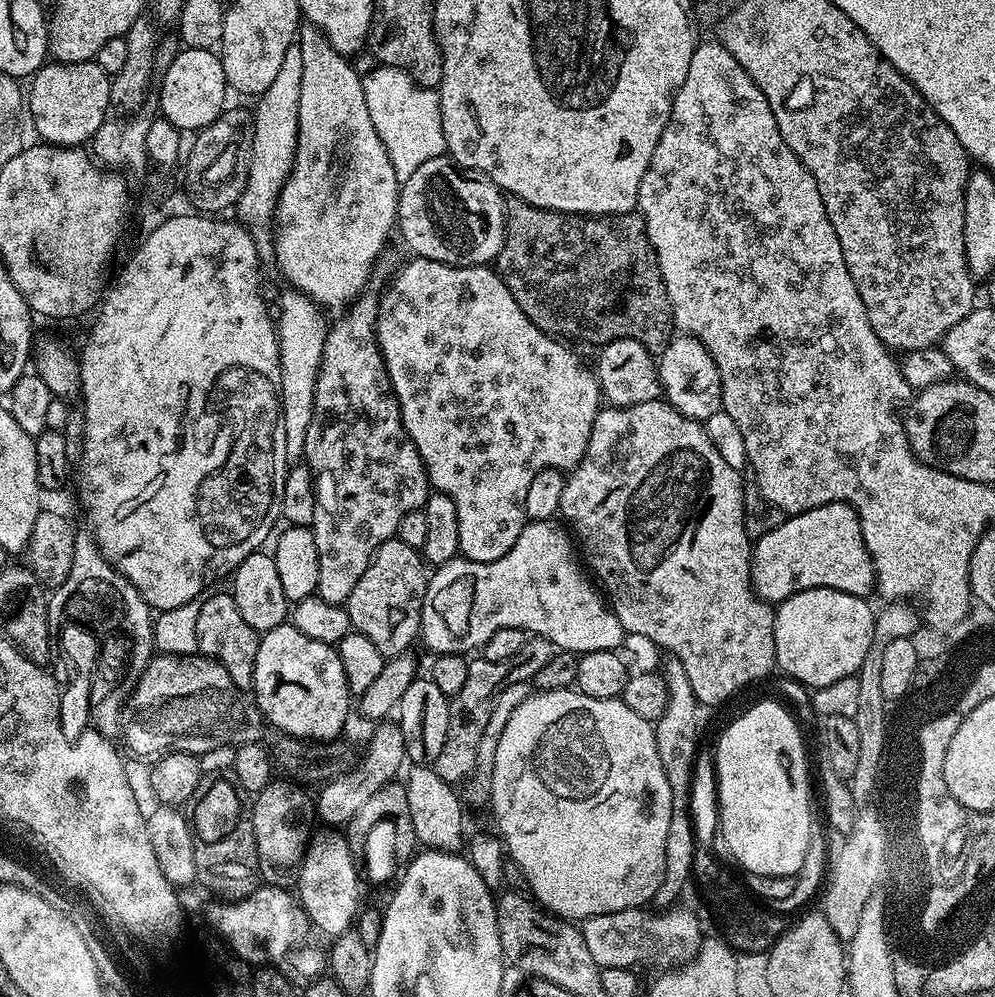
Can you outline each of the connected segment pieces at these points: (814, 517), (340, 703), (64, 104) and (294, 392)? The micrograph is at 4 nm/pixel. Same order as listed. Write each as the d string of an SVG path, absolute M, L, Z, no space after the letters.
M837 500L789 515L776 530L770 530L752 545L752 588L757 596L769 602L779 602L802 590L815 588L829 588L868 598L873 595L875 582L876 571L862 538L858 514L855 508Z
M285 622L274 630L260 636L258 658L254 662L251 691L256 692L254 703L260 715L277 728L277 733L309 742L331 742L341 735L348 720L348 700L350 693L346 682L346 670L342 670L342 658L333 645L306 638L290 622Z
M91 60L86 62L74 62L73 64L62 64L59 62L45 63L43 68L36 71L31 77L29 88L26 88L26 108L32 111L32 124L41 141L45 144L63 144L66 148L84 146L96 135L98 126L109 115L110 101L112 99L112 81L98 66Z
M287 290L280 296L280 320L276 324L276 337L280 343L280 415L286 430L286 454L296 462L304 455L306 430L314 414L314 386L318 382L318 370L322 366L322 350L326 346L326 334L330 327L324 321L325 313L304 292Z

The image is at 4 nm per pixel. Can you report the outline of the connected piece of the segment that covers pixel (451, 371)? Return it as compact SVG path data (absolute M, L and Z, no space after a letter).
M412 258L412 261L393 278L388 293L384 297L382 295L379 297L376 341L384 356L384 365L390 374L392 389L400 403L404 428L424 460L428 483L435 491L445 492L451 497L454 508L458 510L459 555L465 560L474 562L494 562L502 558L502 554L506 554L506 550L510 550L510 546L518 542L518 534L522 527L522 498L530 482L534 482L534 474L538 474L543 468L571 470L578 466L578 462L586 454L592 423L602 407L600 383L596 381L595 371L589 365L587 368L567 348L569 347L567 343L534 326L534 322L530 322L522 306L518 306L514 294L510 294L506 282L502 282L500 275L488 266L462 268L454 264L443 264L437 260Z

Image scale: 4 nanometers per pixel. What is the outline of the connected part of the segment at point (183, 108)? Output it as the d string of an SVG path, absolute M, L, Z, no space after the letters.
M185 47L177 51L163 71L164 81L160 84L160 108L164 111L161 112L163 119L170 121L175 128L192 134L210 126L221 116L225 107L226 85L224 67L215 51Z

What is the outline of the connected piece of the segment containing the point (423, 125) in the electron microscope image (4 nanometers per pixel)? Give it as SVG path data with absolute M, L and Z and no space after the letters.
M375 66L363 73L366 108L370 110L370 120L378 130L378 138L390 154L394 174L403 182L430 158L445 155L446 138L442 134L442 114L440 93L434 88L424 88L416 84L402 70L387 66Z

